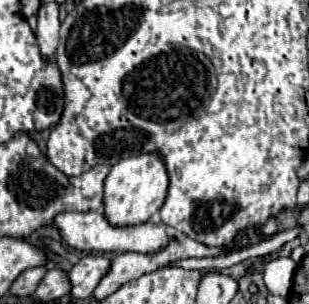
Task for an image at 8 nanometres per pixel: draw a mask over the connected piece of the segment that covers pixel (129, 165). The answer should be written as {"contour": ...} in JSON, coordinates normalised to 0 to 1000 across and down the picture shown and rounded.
{"contour":[[[505,510],[414,516],[375,536],[337,589],[337,714],[369,747],[421,747],[472,734],[537,655],[537,549]]]}

